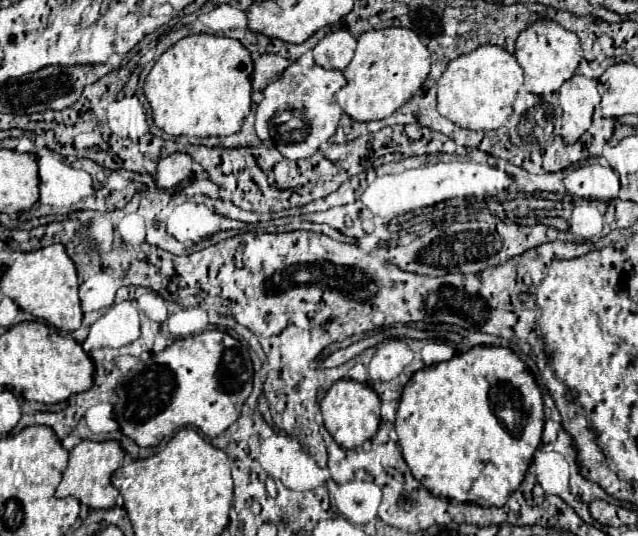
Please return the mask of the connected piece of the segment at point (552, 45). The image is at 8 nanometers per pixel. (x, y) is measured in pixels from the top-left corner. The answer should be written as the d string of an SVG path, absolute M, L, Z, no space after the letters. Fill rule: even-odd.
M538 20L520 32L514 58L524 72L524 90L532 94L552 94L574 76L574 70L582 58L582 48L576 34L564 30L552 20Z

